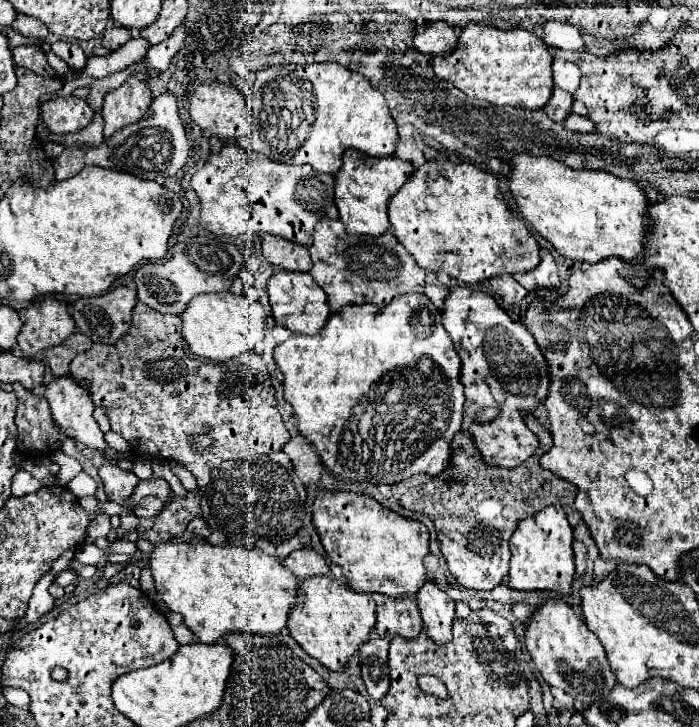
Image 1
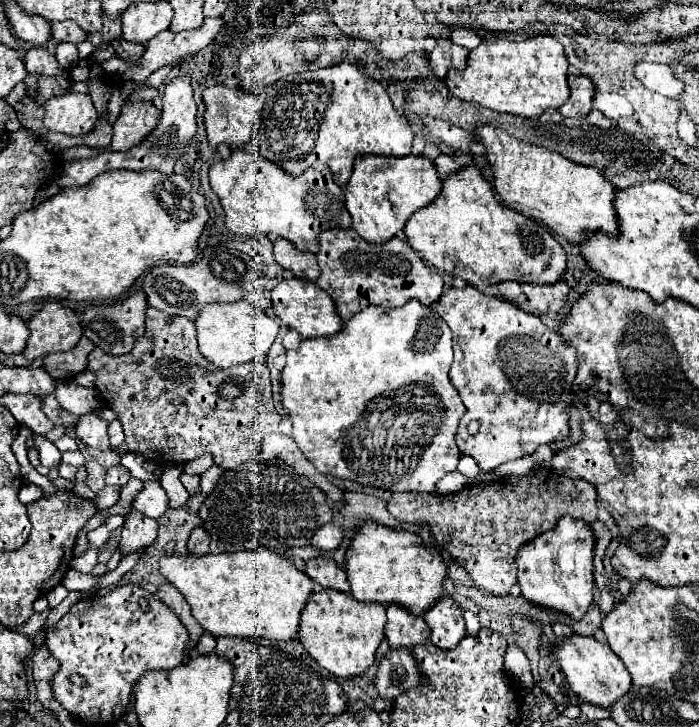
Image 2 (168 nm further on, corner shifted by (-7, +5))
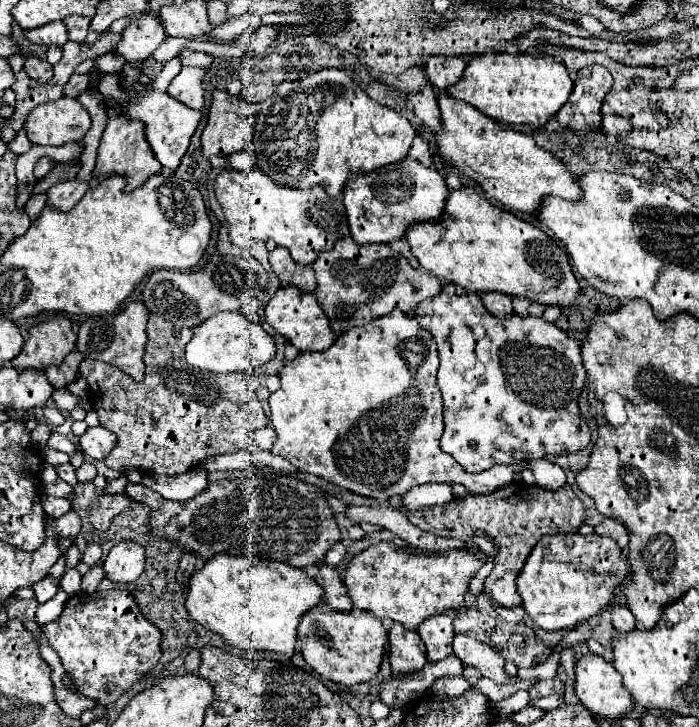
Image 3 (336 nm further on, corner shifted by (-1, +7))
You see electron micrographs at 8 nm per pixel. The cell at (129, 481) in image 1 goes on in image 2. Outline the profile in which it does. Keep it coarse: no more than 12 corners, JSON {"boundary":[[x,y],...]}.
{"boundary":[[131,510],[123,526],[123,556],[149,548],[157,522]]}

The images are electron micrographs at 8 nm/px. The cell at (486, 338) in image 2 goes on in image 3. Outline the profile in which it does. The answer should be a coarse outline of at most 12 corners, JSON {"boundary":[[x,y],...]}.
{"boundary":[[427,298],[443,452],[467,472],[589,444],[579,340]]}

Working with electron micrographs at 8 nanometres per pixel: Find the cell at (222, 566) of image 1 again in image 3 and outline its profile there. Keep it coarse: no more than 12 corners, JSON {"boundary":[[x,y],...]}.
{"boundary":[[215,554],[193,620],[245,650],[295,652],[323,588],[285,562]]}

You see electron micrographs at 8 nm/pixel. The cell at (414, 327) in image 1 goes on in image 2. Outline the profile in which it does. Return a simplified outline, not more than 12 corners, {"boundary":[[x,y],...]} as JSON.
{"boundary":[[417,300],[287,352],[321,474],[433,492],[459,462],[453,334]]}

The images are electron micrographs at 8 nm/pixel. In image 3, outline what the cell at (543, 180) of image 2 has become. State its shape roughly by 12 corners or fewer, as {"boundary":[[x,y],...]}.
{"boundary":[[439,98],[439,154],[489,198],[535,216],[579,178],[527,134]]}

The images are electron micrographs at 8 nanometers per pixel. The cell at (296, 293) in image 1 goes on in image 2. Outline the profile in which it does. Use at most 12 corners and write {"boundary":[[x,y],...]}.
{"boundary":[[281,280],[275,316],[301,338],[343,328],[335,302],[315,282]]}

